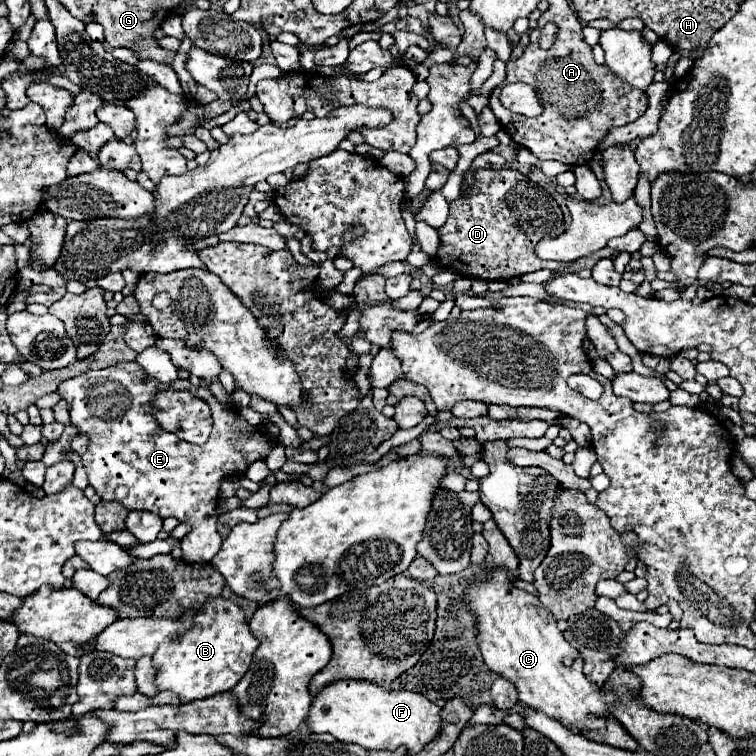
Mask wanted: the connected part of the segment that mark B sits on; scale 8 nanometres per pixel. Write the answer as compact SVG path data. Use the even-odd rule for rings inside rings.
M222 597L206 599L206 603L196 611L196 623L192 623L192 627L184 635L180 635L180 639L168 639L168 643L162 643L162 647L152 655L154 665L158 669L156 687L160 691L168 689L172 693L178 693L182 703L206 699L220 691L230 691L248 671L258 643L260 641L248 629L244 611L236 603L232 603L230 599L222 599Z

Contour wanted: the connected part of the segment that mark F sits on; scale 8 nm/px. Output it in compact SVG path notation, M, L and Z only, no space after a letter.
M342 679L328 683L312 701L310 713L308 713L308 727L312 733L330 733L334 739L340 739L342 743L356 743L360 747L371 750L394 751L400 746L408 747L408 753L418 753L424 745L428 745L442 729L440 719L440 707L428 701L424 695L414 691L394 691L386 689L376 683L368 683L364 679Z

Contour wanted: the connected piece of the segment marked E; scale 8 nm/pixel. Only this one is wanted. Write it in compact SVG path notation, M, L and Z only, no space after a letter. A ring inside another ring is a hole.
M136 361L88 371L60 383L58 387L58 393L70 407L72 425L78 429L78 435L88 435L88 451L82 455L82 465L88 473L90 485L104 501L118 501L128 511L152 511L160 517L176 517L182 523L190 523L192 531L182 539L182 559L188 563L208 563L222 547L222 537L216 531L216 507L222 479L230 475L244 477L254 461L266 459L276 447L276 439L270 439L260 427L252 427L238 411L234 411L234 405L222 405L210 391L208 394L206 392L204 389L194 389L189 380L178 379L170 384L160 383L156 379L148 381L146 371ZM166 389L188 391L199 397L208 395L214 417L214 429L208 443L192 445L182 439L172 439L172 433L166 433L156 425L150 401L158 391Z

